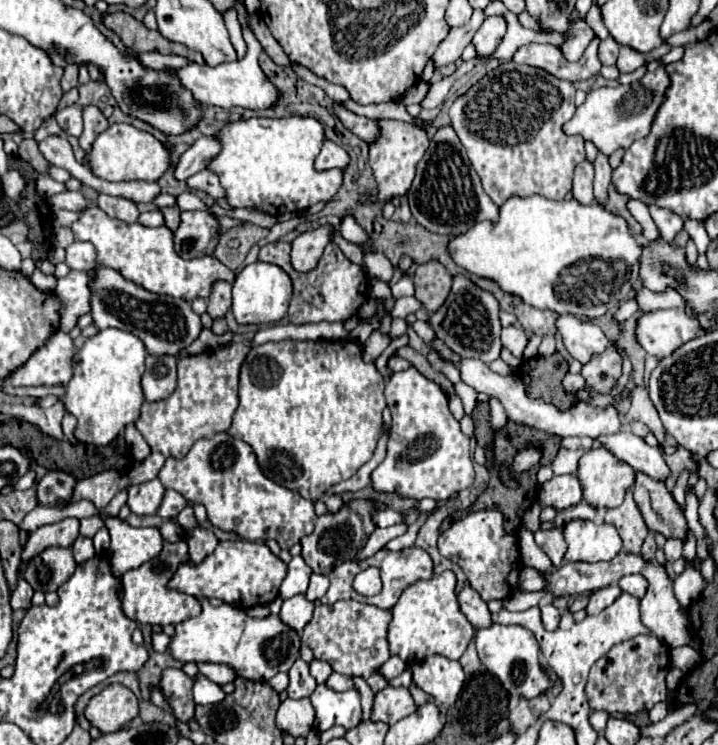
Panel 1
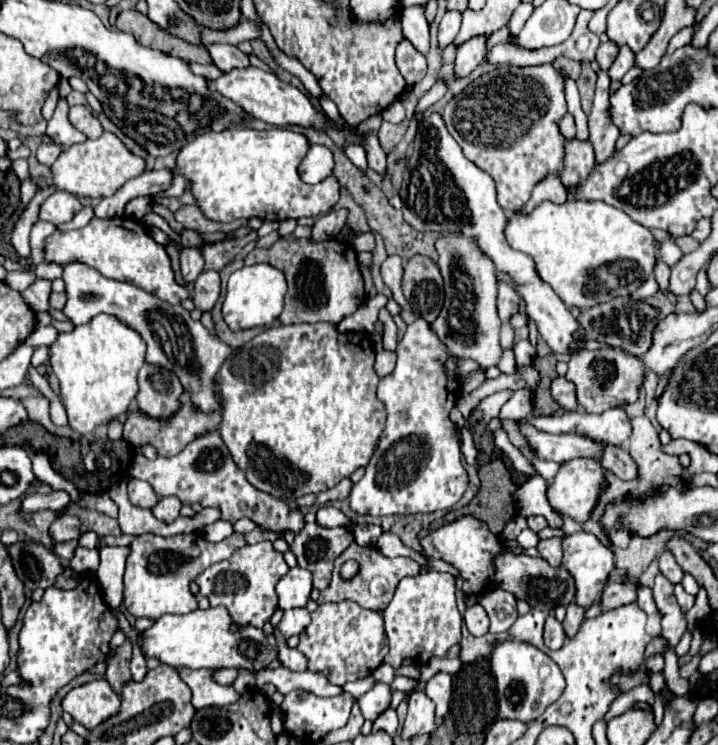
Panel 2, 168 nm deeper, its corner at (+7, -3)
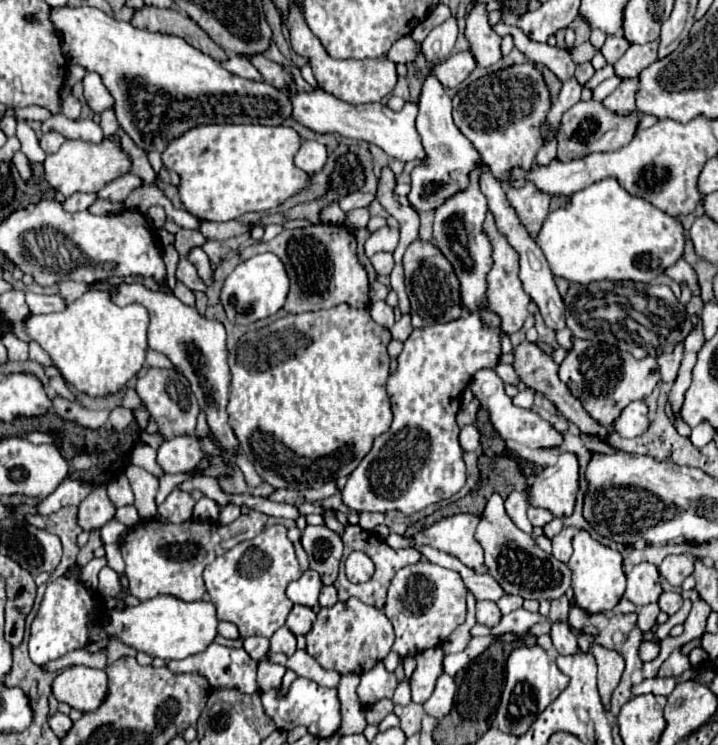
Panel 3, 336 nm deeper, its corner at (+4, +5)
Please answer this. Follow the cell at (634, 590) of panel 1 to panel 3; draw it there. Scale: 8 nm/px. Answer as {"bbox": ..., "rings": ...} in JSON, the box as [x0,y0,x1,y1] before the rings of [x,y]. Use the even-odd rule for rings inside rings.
{"bbox":[658,592,682,616],"rings":[[[664,592],[662,594],[662,600],[658,604],[660,604],[660,608],[664,612],[668,612],[672,616],[672,614],[676,614],[682,608],[682,596],[680,594],[674,594],[674,592]]]}

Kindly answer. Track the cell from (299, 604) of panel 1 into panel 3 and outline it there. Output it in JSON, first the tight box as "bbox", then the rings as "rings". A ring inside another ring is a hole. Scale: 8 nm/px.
{"bbox":[286,604,316,636],"rings":[[[296,604],[296,606],[292,608],[288,620],[286,620],[286,626],[290,628],[292,634],[296,634],[296,636],[302,634],[302,636],[306,636],[306,634],[312,630],[314,620],[316,620],[316,614],[314,614],[310,608]]]}

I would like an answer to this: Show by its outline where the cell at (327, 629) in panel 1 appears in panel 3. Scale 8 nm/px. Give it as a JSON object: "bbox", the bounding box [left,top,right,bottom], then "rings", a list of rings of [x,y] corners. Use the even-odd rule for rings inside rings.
{"bbox":[306,598,394,674],"rings":[[[358,598],[338,602],[332,608],[322,608],[314,622],[314,628],[306,634],[306,652],[326,670],[340,674],[364,674],[374,668],[390,652],[394,642],[394,630],[382,610],[362,604]]]}

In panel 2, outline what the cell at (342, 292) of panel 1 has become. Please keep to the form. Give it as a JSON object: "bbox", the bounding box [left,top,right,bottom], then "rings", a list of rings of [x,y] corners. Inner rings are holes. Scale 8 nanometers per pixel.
{"bbox":[245,238,365,324],"rings":[[[281,238],[271,248],[255,248],[245,258],[247,266],[259,262],[279,268],[287,278],[289,292],[285,296],[285,308],[279,316],[283,324],[339,324],[345,316],[353,314],[365,300],[363,276],[357,266],[357,254],[351,244],[341,244],[335,238],[319,244],[305,238]]]}

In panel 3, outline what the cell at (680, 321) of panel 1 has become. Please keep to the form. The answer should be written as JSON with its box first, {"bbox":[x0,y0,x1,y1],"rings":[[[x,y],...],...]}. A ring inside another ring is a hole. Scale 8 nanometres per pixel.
{"bbox":[658,344,682,382],"rings":[[[678,344],[678,348],[672,354],[658,356],[658,366],[660,366],[662,382],[674,382],[676,376],[678,376],[680,364],[682,364],[682,344]]]}

